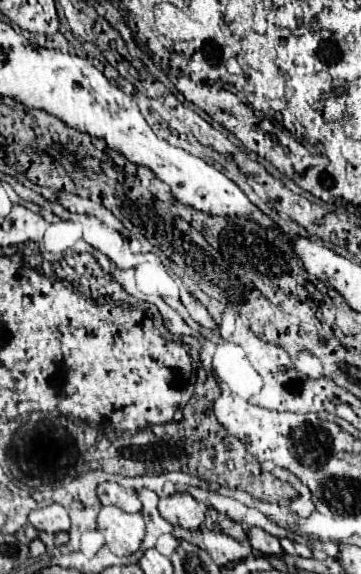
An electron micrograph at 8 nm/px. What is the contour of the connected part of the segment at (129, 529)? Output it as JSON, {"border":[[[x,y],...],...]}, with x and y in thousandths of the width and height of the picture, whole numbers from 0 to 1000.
{"border":[[[316,880],[277,887],[271,922],[288,932],[299,956],[327,970],[382,960],[404,929],[404,915],[388,894],[349,894]]]}

